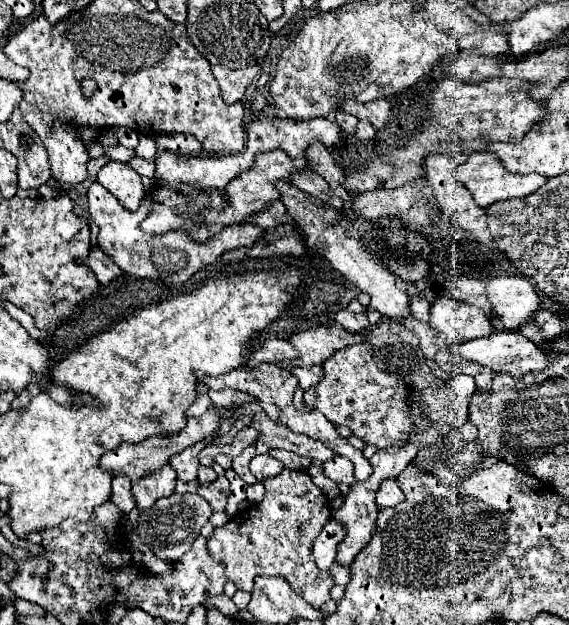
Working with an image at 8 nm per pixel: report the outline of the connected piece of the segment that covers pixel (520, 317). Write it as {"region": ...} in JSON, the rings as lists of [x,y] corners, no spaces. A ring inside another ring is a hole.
{"region":[[[524,276],[492,278],[486,282],[486,292],[488,292],[488,300],[494,306],[494,314],[496,314],[492,324],[498,330],[516,330],[526,320],[534,318],[534,314],[540,310],[540,298],[536,294],[536,288]]]}

